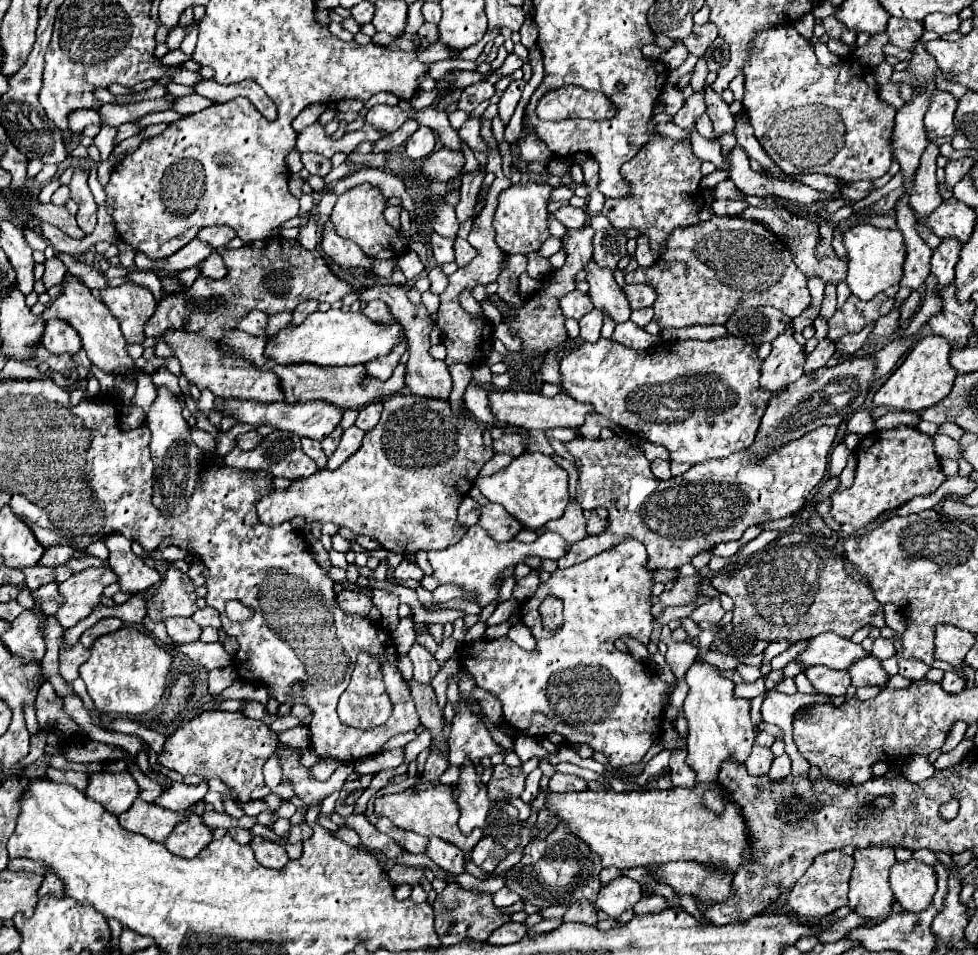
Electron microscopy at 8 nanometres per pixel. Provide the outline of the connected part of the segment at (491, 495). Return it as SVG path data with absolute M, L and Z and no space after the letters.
M524 452L522 456L514 458L506 468L492 476L480 476L476 478L474 486L480 488L480 492L490 500L498 502L510 512L518 522L522 522L528 530L540 530L546 522L558 520L568 502L568 472L554 462L552 456L540 454L540 452Z

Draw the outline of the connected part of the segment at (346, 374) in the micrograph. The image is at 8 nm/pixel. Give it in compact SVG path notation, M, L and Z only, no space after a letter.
M302 364L302 402L312 402L312 400L324 400L340 410L350 410L350 408L364 408L366 404L374 402L376 398L392 396L400 392L406 386L406 364L398 364L394 368L394 374L388 380L376 380L366 374L364 366L346 366L346 368L326 368L326 366L310 366Z

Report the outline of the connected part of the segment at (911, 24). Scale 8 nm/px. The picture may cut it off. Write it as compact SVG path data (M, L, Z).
M894 16L888 20L888 28L886 28L890 42L898 48L904 48L904 50L910 50L910 46L922 36L922 32L924 32L922 22L894 18Z

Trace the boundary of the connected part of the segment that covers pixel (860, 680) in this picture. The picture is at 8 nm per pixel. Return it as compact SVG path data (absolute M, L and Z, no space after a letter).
M866 656L858 662L854 662L854 666L850 666L850 670L846 670L852 678L852 686L860 688L860 686L880 686L884 688L886 686L886 680L888 680L888 674L882 670L880 666L880 660L874 658L874 656Z

